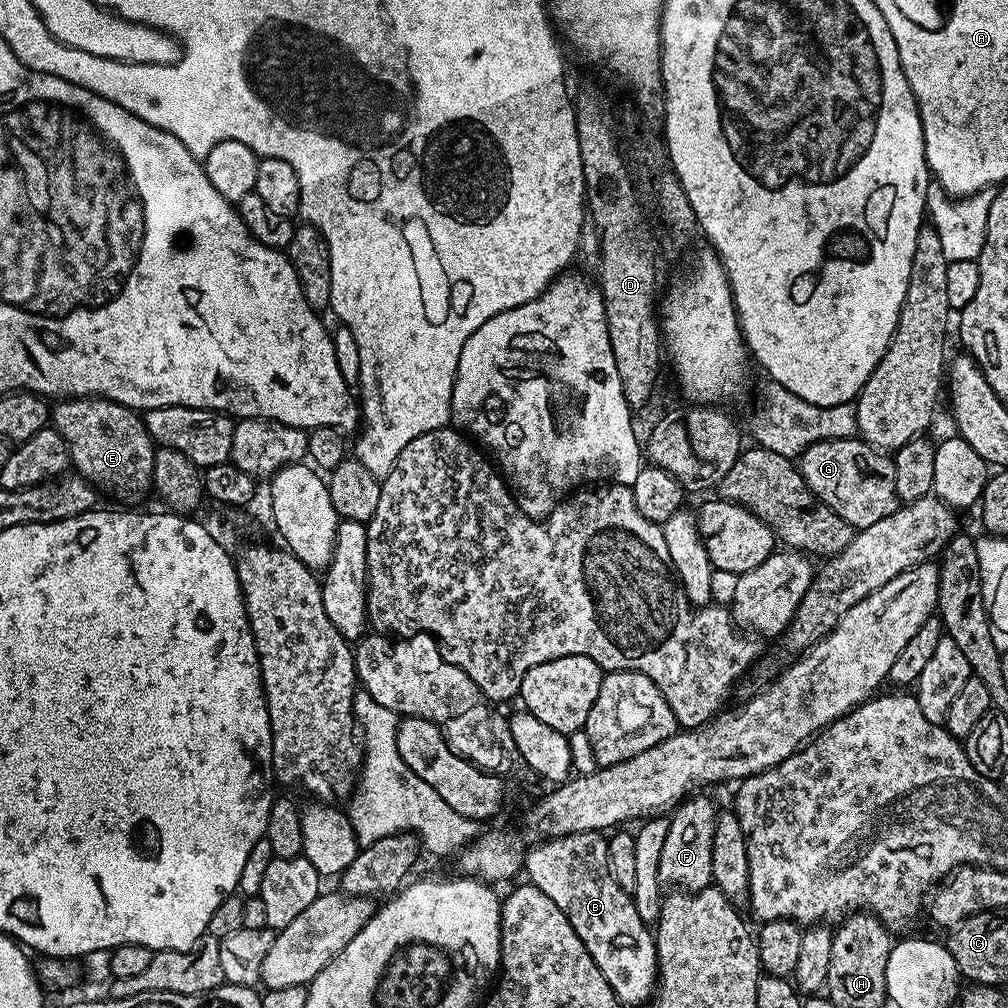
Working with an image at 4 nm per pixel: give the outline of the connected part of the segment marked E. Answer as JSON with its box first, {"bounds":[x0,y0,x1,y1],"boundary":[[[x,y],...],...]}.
{"bounds":[50,396,156,496],"boundary":[[[77,396],[64,398],[51,409],[50,424],[66,442],[72,455],[71,467],[97,489],[108,492],[121,492],[124,496],[140,496],[152,492],[154,488],[154,454],[156,448],[152,435],[146,430],[144,417],[135,408],[128,408],[101,396]]]}

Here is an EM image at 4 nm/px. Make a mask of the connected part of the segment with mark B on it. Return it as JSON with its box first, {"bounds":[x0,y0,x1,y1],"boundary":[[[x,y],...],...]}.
{"bounds":[522,832,658,1005],"boundary":[[[575,832],[545,841],[529,852],[527,849],[523,857],[522,868],[525,873],[528,871],[527,879],[566,914],[621,1005],[647,1005],[658,984],[654,932],[638,918],[631,895],[612,877],[607,839],[599,832]]]}

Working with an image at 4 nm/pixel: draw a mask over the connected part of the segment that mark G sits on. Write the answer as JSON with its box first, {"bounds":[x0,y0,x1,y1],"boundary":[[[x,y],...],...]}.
{"bounds":[798,438,901,530],"boundary":[[[849,438],[809,444],[798,457],[798,467],[808,489],[854,530],[874,526],[874,522],[901,507],[901,500],[895,493],[893,457],[865,440]]]}

